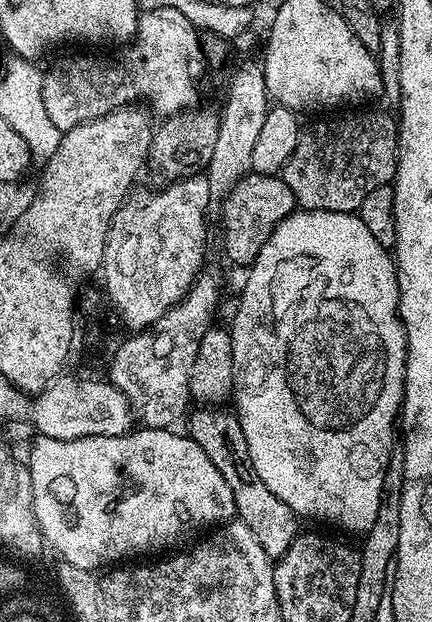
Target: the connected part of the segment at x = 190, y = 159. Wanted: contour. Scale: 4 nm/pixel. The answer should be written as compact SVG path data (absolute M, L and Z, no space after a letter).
M193 107L186 112L161 119L155 125L150 150L146 159L147 167L152 167L164 182L182 180L185 176L195 176L207 169L214 155L214 142L218 142L219 115L208 108Z

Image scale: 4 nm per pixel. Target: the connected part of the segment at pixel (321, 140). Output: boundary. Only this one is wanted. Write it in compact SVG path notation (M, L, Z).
M364 110L353 111L353 116L333 115L333 120L320 120L301 131L298 146L294 146L282 173L301 209L356 214L370 190L395 181L397 121L384 112L360 111Z

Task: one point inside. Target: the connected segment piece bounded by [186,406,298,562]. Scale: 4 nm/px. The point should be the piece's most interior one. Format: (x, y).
(218, 432)

